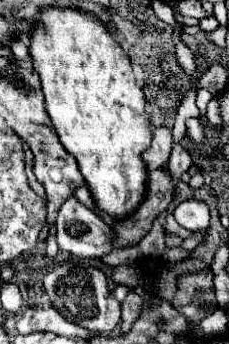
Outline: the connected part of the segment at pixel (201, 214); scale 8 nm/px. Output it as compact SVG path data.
M182 201L176 209L174 209L174 219L190 231L204 231L210 223L210 211L208 205L204 201Z

